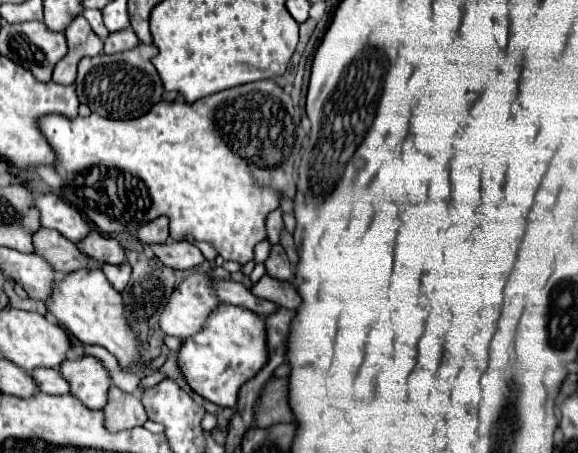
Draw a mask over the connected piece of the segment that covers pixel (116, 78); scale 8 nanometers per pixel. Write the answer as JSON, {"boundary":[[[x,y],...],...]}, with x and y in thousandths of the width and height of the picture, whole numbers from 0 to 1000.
{"boundary":[[[240,97],[237,106],[220,110],[216,119],[171,119],[164,128],[144,128],[137,137],[137,163],[130,181],[137,221],[147,225],[161,247],[196,265],[240,260],[279,221],[299,225],[306,203],[289,203],[282,194],[279,172],[268,146],[261,141],[261,128],[272,115],[275,110],[268,97]]]}

